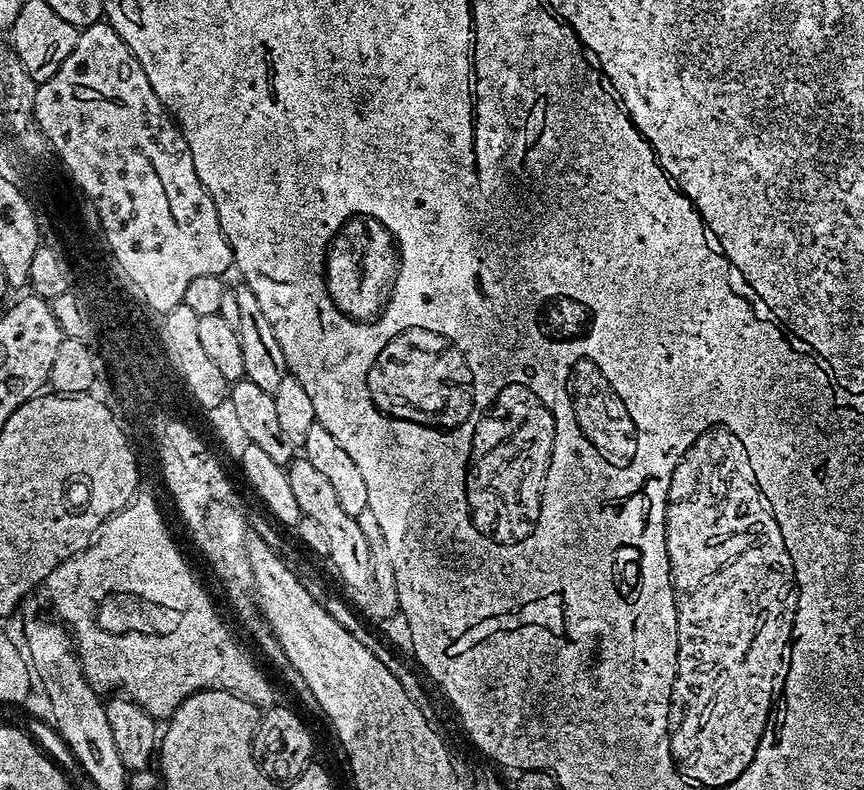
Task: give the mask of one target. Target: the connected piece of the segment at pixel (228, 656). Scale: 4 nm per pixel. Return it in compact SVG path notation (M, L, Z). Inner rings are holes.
M145 490L137 491L135 497L125 508L118 510L114 515L106 520L100 531L92 538L92 543L87 548L83 548L77 556L71 556L66 562L62 562L51 574L46 581L46 589L48 588L48 600L52 603L55 619L68 629L72 642L76 650L76 656L80 659L80 665L84 671L84 676L88 679L89 686L97 694L115 693L115 688L123 695L139 707L142 707L153 718L171 717L176 711L177 706L186 698L193 696L195 692L202 692L206 688L221 688L223 692L232 692L236 696L248 700L252 704L259 706L261 709L267 710L277 703L276 692L272 689L270 681L264 677L264 672L260 668L256 668L256 664L240 649L238 641L232 637L230 629L224 625L224 620L220 617L220 612L216 609L216 604L212 600L208 600L208 592L204 588L200 588L200 580L192 573L190 565L184 561L184 556L180 553L180 548L176 545L174 537L168 533L168 524L164 521L164 516L160 513L160 508L156 505L156 500L150 493Z

